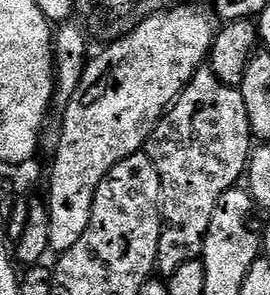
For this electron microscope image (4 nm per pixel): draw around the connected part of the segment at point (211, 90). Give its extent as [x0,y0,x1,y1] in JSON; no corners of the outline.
[146,67,254,276]

